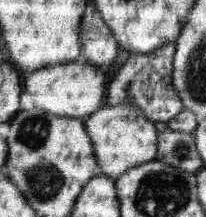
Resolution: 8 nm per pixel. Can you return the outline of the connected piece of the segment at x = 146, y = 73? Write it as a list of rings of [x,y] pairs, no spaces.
[[[167,44],[151,53],[132,53],[126,60],[126,64],[118,70],[118,74],[114,75],[114,80],[107,82],[104,100],[106,105],[129,104],[129,106],[137,108],[143,114],[143,118],[153,123],[168,123],[178,116],[184,106],[182,98],[178,96],[178,92],[172,85],[174,52],[174,44]]]

